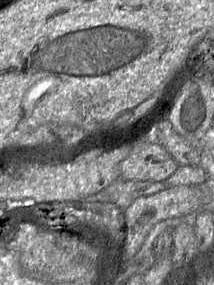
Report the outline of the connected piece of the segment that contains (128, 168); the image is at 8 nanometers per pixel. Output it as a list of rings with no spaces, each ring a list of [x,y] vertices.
[[[158,142],[136,145],[120,164],[120,178],[136,181],[166,181],[178,163]]]

